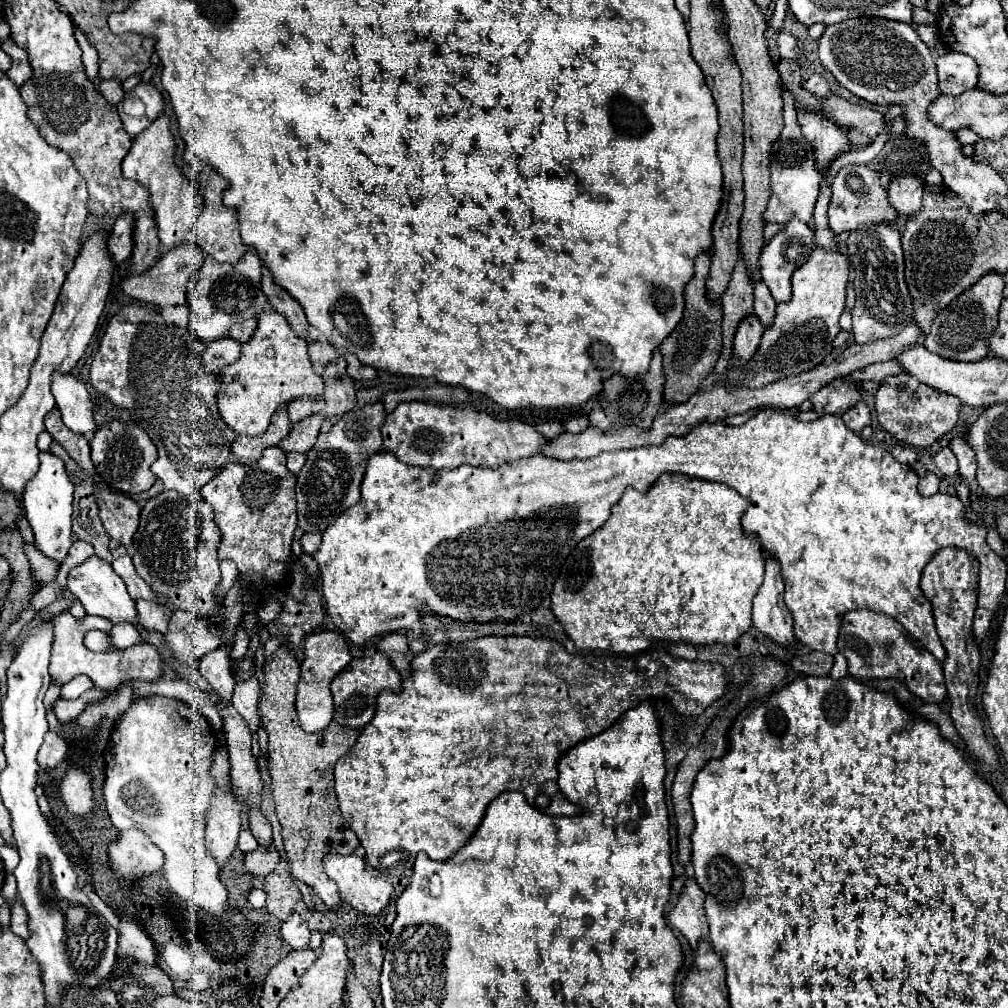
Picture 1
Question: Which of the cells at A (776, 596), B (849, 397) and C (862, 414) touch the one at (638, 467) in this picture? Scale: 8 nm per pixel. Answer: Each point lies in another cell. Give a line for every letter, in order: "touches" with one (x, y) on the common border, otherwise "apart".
A: touches (783, 593)
B: touches (832, 413)
C: touches (847, 426)

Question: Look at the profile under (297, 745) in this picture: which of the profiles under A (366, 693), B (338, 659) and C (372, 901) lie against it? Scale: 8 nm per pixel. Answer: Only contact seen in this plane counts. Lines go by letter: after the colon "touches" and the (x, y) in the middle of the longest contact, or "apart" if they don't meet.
A: touches (345, 725)
B: touches (296, 709)
C: touches (327, 874)

